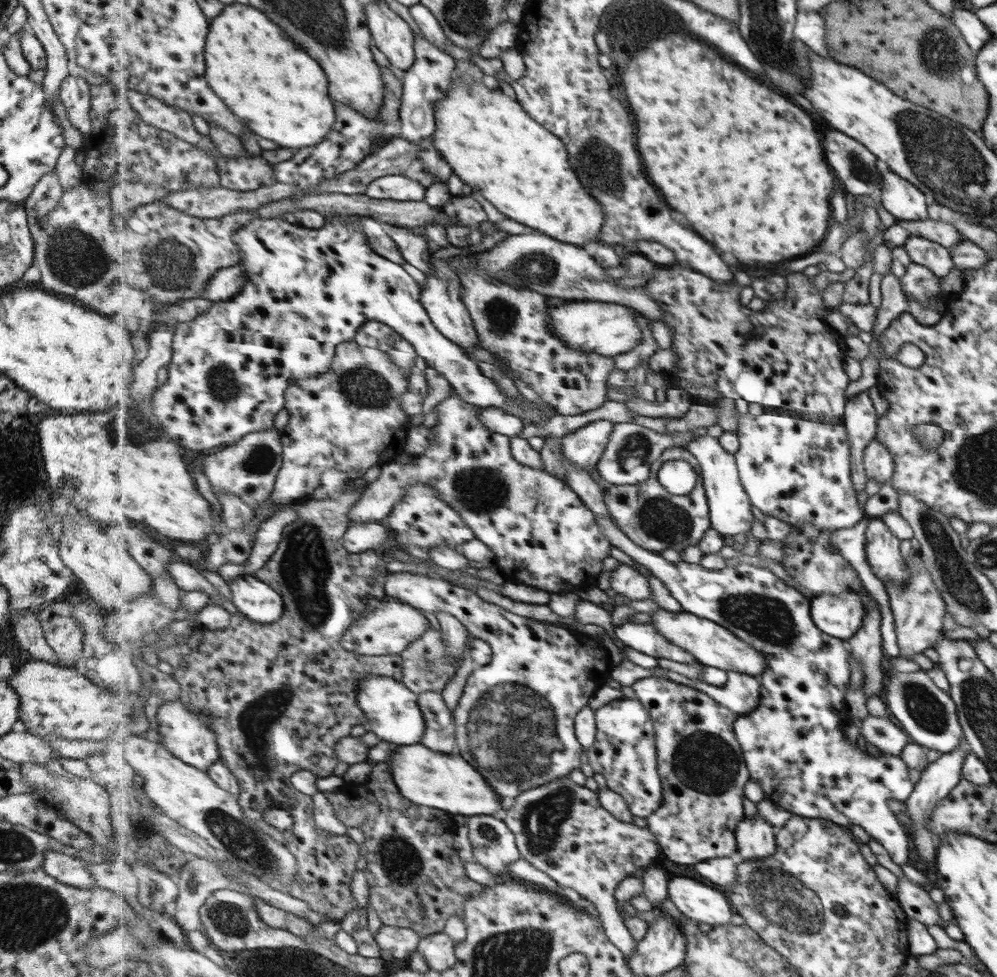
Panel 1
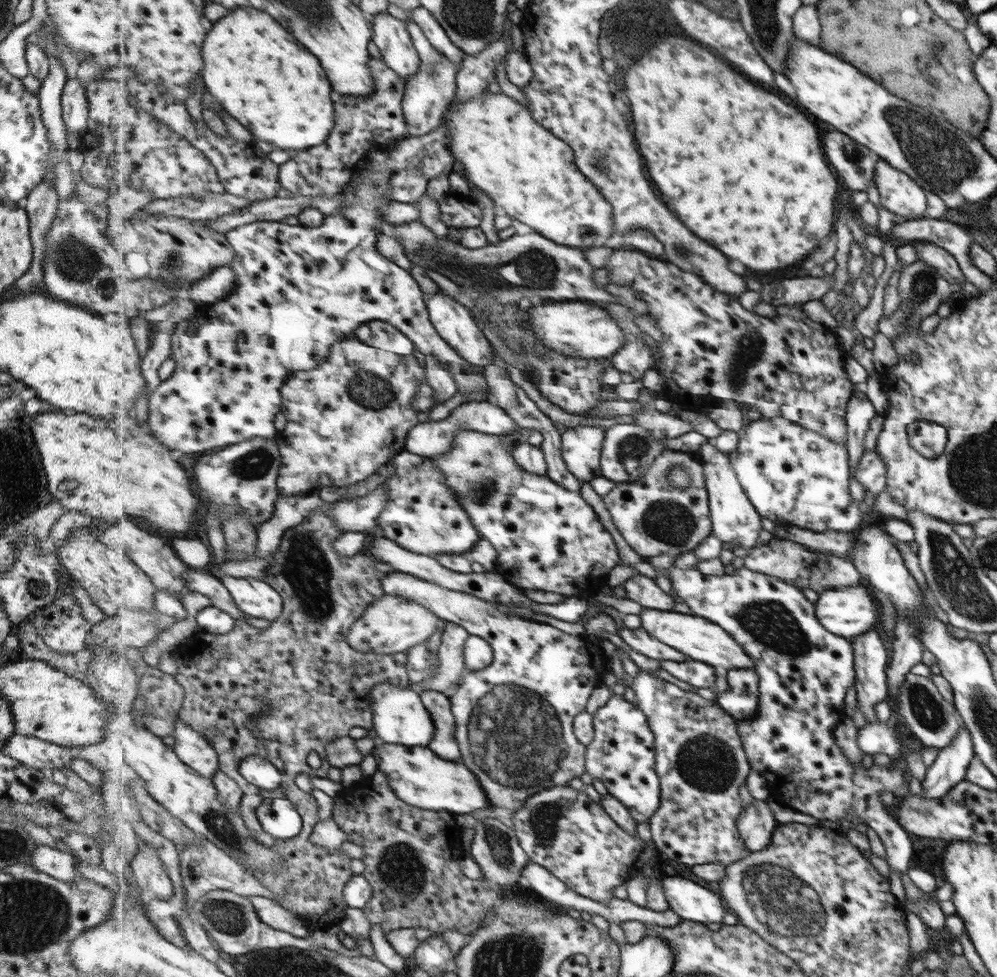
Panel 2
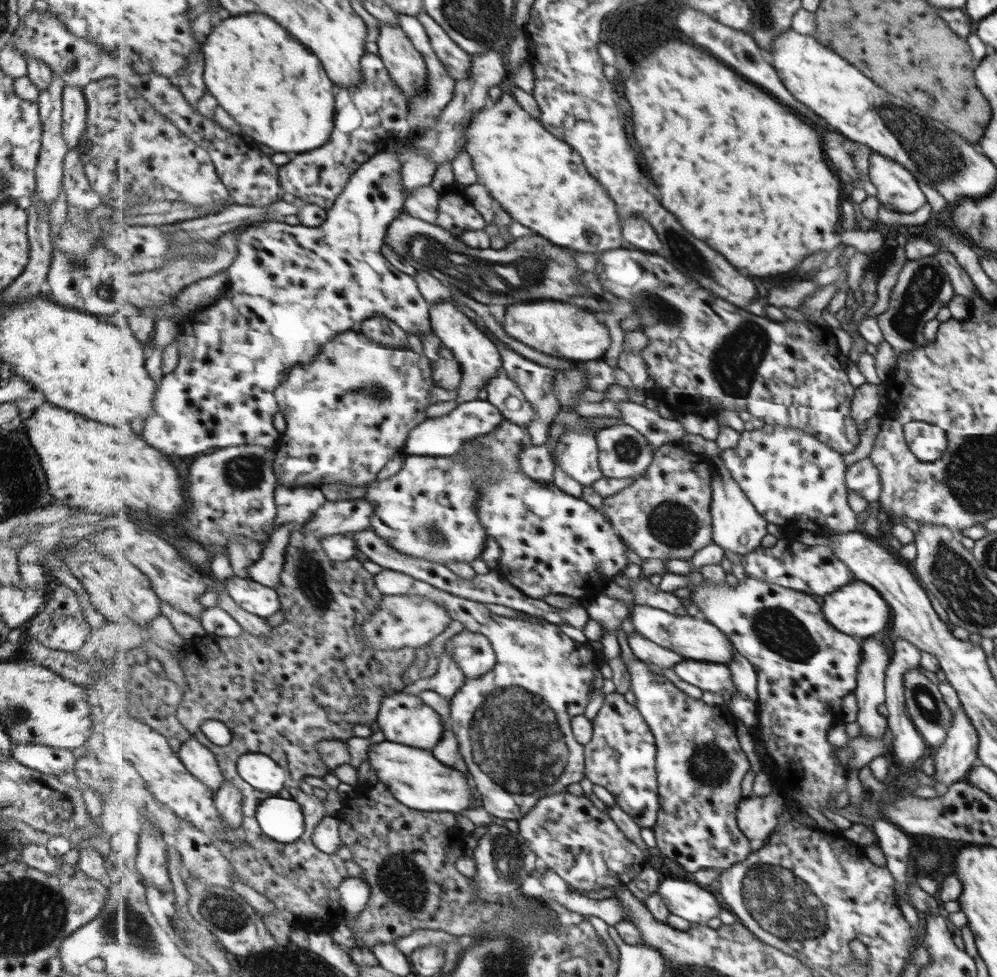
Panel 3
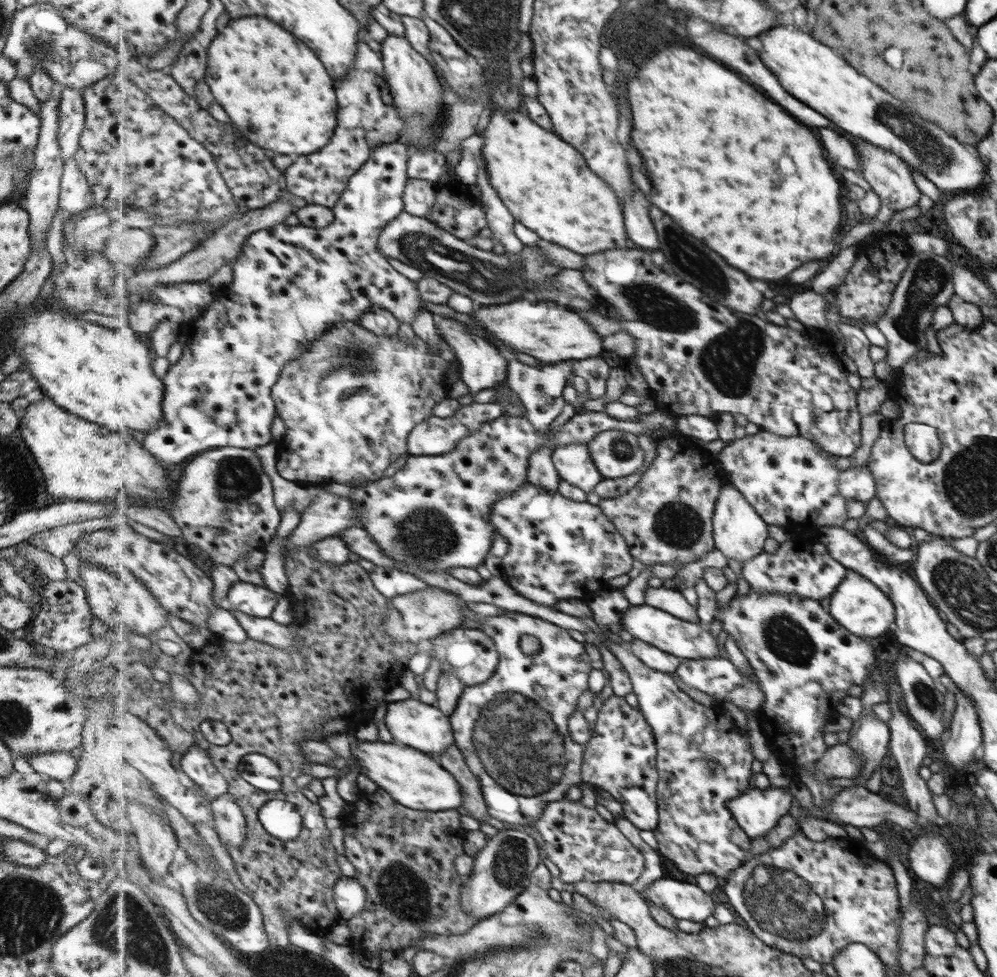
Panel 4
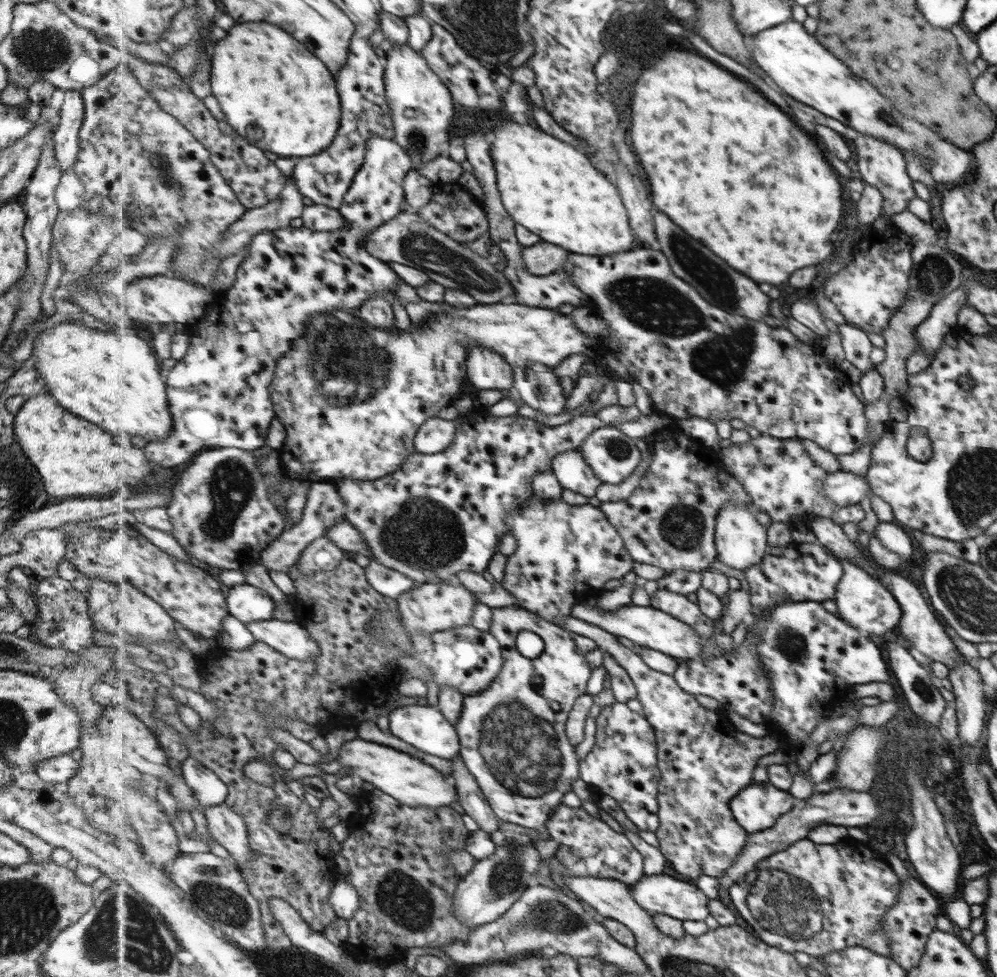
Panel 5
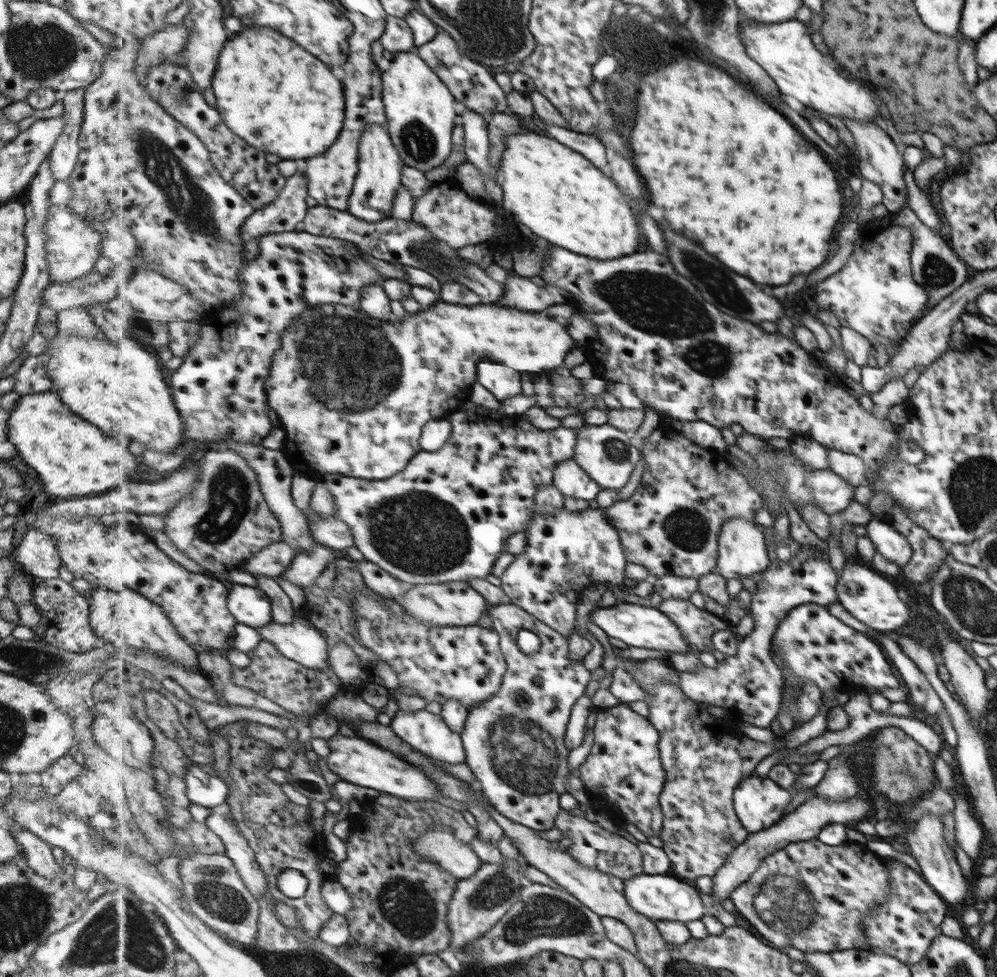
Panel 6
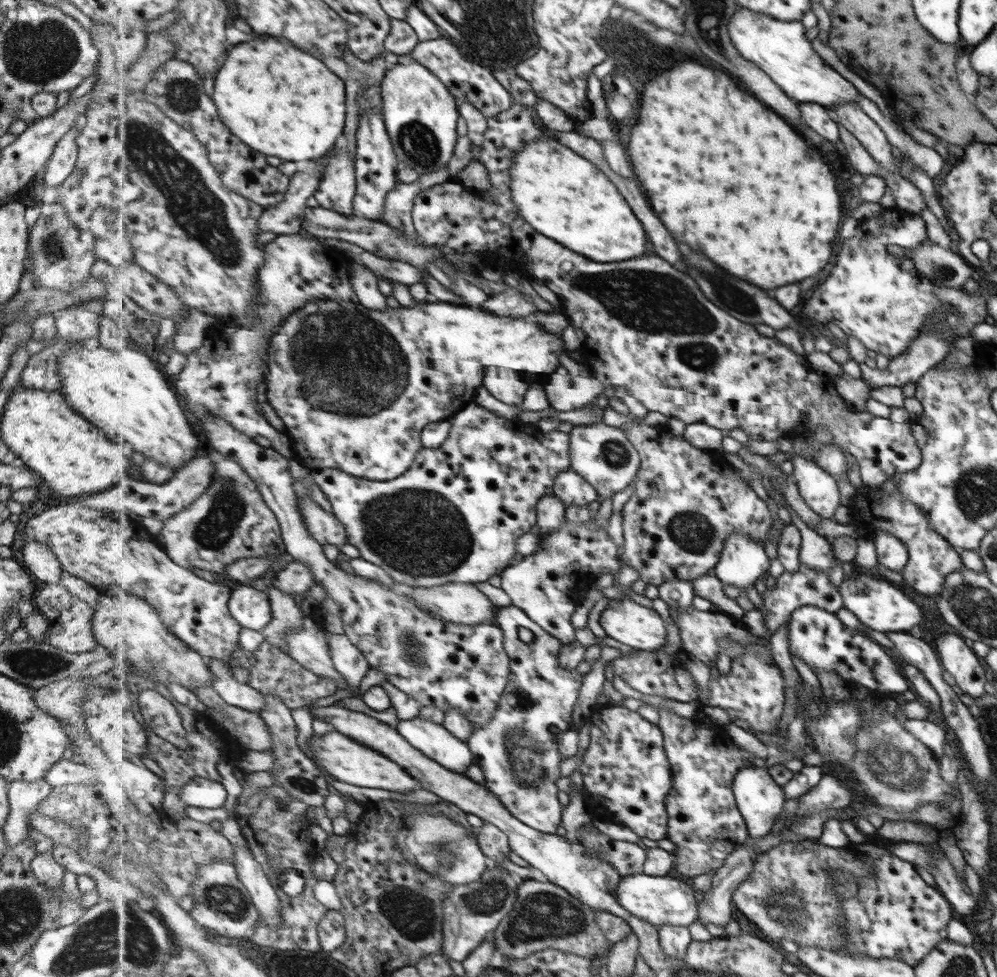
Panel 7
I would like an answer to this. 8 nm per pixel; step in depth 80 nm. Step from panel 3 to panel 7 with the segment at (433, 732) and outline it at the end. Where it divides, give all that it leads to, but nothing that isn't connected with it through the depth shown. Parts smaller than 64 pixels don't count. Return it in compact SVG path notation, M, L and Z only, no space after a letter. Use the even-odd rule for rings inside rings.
M415 717L398 720L396 729L412 746L453 772L465 774L465 770L473 765L473 752L467 743L453 735L443 724Z

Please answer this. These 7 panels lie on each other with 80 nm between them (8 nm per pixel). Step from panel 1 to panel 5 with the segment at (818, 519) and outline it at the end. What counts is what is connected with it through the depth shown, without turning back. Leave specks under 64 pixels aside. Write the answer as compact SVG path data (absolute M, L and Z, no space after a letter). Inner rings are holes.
M761 433L743 446L732 443L719 451L725 470L737 477L753 497L754 509L766 512L771 522L787 524L787 520L803 516L833 519L836 510L840 508L829 502L824 494L823 480L828 473L809 459L799 441Z

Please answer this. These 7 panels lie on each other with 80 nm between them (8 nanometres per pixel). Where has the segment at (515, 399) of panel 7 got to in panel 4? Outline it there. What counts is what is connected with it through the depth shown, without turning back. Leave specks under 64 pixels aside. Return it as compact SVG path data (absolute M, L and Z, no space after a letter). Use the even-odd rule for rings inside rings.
M435 315L435 321L439 333L446 342L451 346L451 349L456 357L460 360L462 367L460 368L462 374L463 383L467 382L469 386L469 393L471 396L475 396L478 392L485 389L495 389L499 387L501 383L507 381L507 374L509 372L509 356L497 349L493 343L490 343L485 337L477 336L475 332L472 332L469 327L453 318L442 318Z

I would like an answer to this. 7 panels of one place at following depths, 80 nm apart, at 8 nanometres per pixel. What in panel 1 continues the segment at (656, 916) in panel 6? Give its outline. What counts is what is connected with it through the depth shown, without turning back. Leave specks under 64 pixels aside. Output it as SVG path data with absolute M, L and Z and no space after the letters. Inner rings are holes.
M677 876L669 881L669 896L683 915L714 927L729 925L735 908L724 892L709 887L693 878Z

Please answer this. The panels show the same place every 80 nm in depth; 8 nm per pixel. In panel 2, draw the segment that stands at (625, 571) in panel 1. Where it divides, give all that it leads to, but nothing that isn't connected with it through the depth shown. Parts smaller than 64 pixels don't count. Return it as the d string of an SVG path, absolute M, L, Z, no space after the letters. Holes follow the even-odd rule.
M637 573L621 585L624 587L627 598L639 603L645 609L673 611L676 606L676 599L669 593L663 592L655 584L655 579Z

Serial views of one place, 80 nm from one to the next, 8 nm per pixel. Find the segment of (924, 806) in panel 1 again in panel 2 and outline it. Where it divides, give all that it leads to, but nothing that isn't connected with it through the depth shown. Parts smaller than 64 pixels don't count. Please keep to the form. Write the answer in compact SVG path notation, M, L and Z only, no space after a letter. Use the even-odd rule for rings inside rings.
M961 724L957 736L953 736L947 748L938 750L933 764L926 769L925 777L921 781L922 792L918 798L921 801L941 798L957 782L965 781L966 769L974 754L972 738Z

